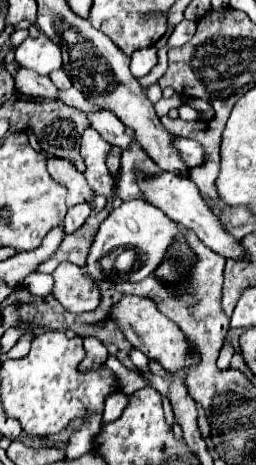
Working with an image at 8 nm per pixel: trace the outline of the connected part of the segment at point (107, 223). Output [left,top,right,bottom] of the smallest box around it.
[86,199,180,283]

